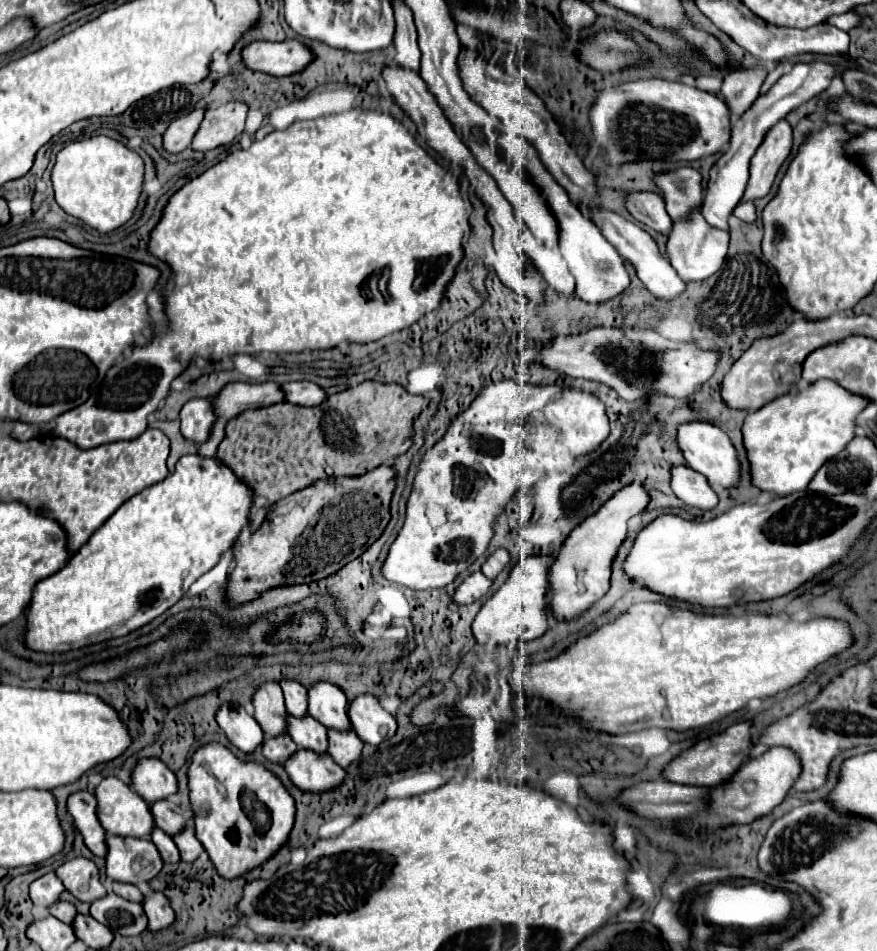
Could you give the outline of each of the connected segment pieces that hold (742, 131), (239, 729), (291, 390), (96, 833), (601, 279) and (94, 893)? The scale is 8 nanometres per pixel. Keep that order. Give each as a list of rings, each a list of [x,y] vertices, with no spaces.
[[[808,62],[808,64],[794,64],[794,68],[784,74],[766,94],[760,94],[754,104],[734,122],[732,126],[732,140],[730,148],[724,152],[724,156],[712,166],[710,170],[710,180],[706,188],[706,198],[702,204],[702,216],[706,222],[714,228],[726,230],[728,232],[728,218],[732,216],[732,210],[736,204],[742,200],[746,184],[748,184],[748,162],[754,156],[756,148],[760,146],[764,134],[780,120],[784,118],[790,110],[798,108],[800,104],[812,100],[816,94],[826,90],[830,86],[830,80],[834,76],[834,66],[826,62]]]
[[[224,704],[216,716],[218,716],[218,724],[220,724],[222,732],[244,754],[252,754],[254,750],[262,748],[266,734],[260,728],[260,724],[256,722],[256,718],[250,716],[242,706]]]
[[[286,382],[284,384],[286,402],[300,404],[300,406],[320,406],[328,394],[324,388],[320,388],[314,382]]]
[[[76,792],[68,798],[68,812],[72,814],[76,828],[84,836],[84,844],[92,850],[94,856],[104,858],[108,852],[106,846],[106,830],[98,820],[96,798],[88,792]]]
[[[488,132],[488,138],[492,138],[496,146],[500,146],[500,154],[504,154],[514,166],[528,170],[528,174],[532,174],[532,178],[536,178],[536,182],[544,186],[544,194],[548,194],[548,202],[552,202],[556,218],[560,218],[560,252],[568,262],[572,276],[576,278],[576,296],[588,304],[602,304],[620,296],[630,286],[630,276],[624,268],[622,256],[604,238],[600,228],[592,220],[582,216],[580,210],[576,210],[576,206],[568,198],[568,192],[552,178],[552,174],[548,174],[548,170],[544,170],[534,146],[526,140],[504,140],[504,136],[492,132]]]
[[[72,858],[56,870],[58,878],[64,882],[66,890],[72,892],[78,900],[92,904],[98,898],[104,898],[108,890],[100,884],[100,872],[96,864],[88,858]]]

